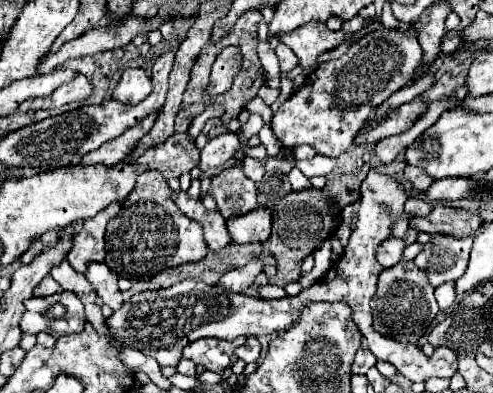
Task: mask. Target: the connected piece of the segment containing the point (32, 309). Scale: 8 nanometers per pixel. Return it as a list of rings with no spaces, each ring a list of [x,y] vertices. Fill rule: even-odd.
[[[59,291],[49,297],[33,297],[25,301],[25,313],[19,321],[23,333],[37,335],[47,331],[55,339],[83,331],[87,323],[83,303],[71,291]]]

